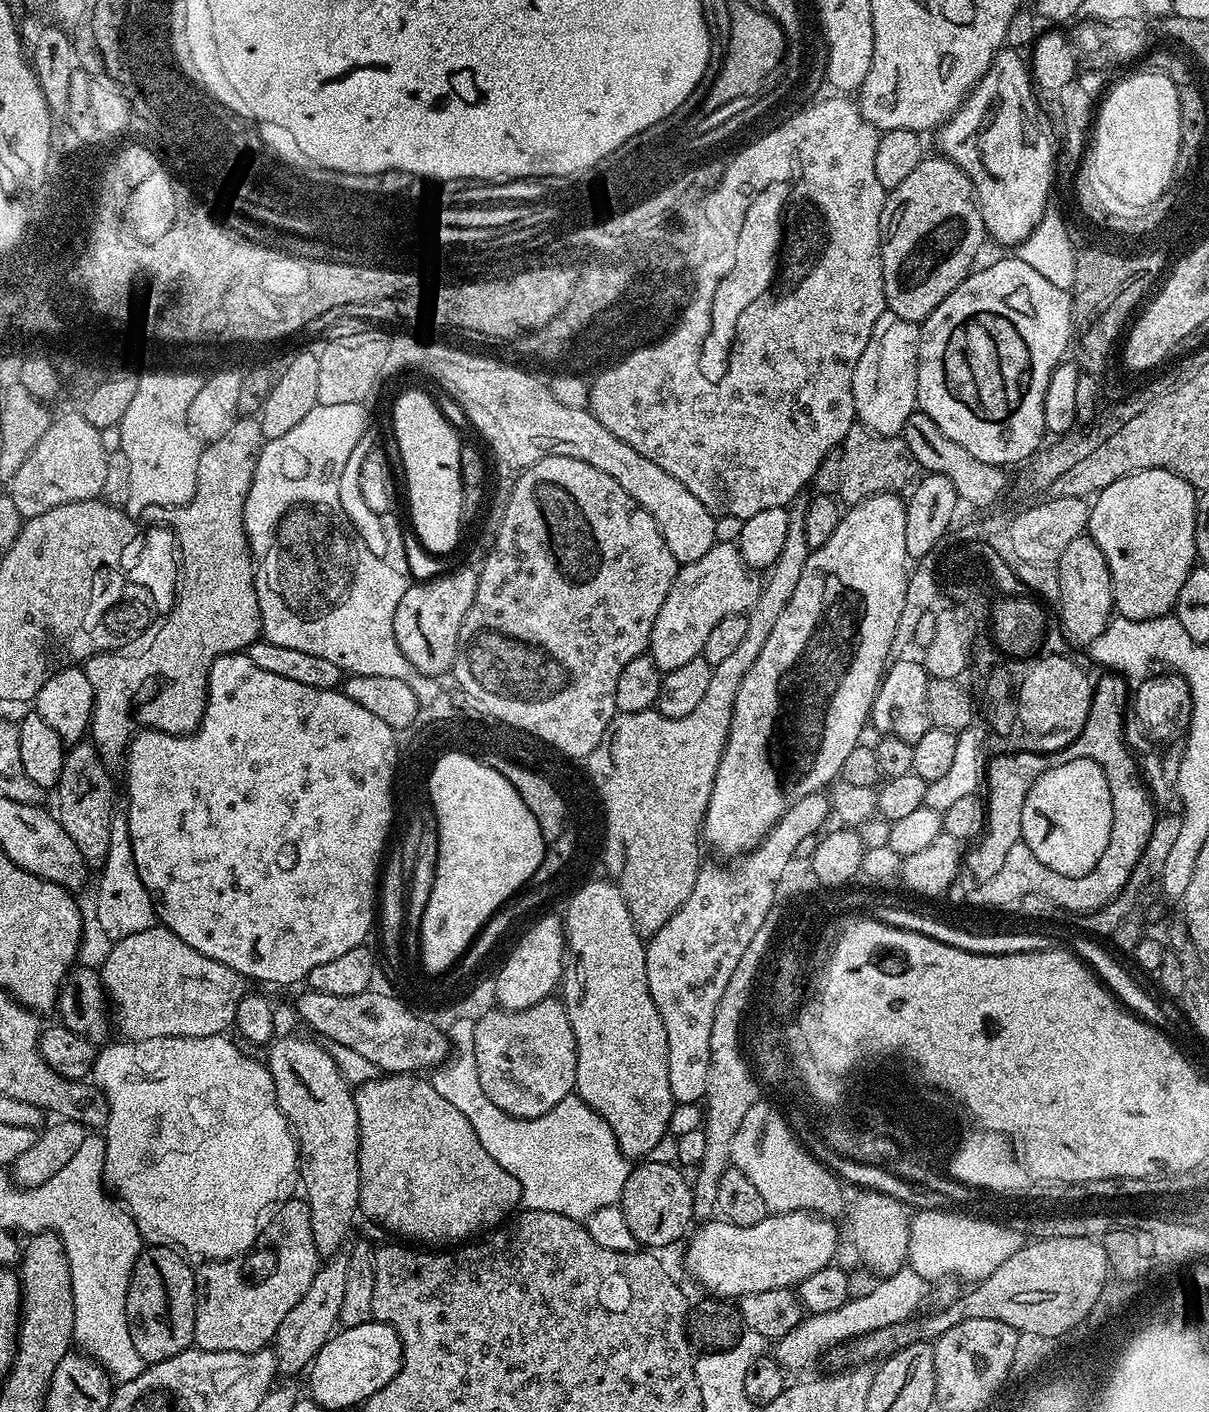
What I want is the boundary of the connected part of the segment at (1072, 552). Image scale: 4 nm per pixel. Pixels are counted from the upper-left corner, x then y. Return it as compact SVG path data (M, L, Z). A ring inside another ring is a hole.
M1085 534L1074 538L1056 565L1059 574L1060 618L1065 632L1076 642L1091 645L1094 638L1104 633L1112 618L1112 584L1109 582L1109 566L1097 543Z

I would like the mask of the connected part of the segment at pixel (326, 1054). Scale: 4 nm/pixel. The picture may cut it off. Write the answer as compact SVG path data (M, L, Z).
M283 1036L273 1040L267 1049L268 1073L272 1075L278 1106L296 1133L300 1150L299 1183L305 1192L314 1244L321 1257L329 1258L345 1247L344 1239L360 1212L356 1098L338 1070L336 1059L323 1043L304 1036Z

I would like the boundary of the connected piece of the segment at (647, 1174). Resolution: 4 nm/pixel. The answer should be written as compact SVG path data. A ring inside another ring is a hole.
M652 1158L637 1164L640 1165L629 1171L618 1201L619 1208L624 1211L626 1226L630 1226L630 1234L634 1234L637 1245L648 1250L660 1250L656 1248L676 1244L680 1239L683 1241L694 1224L695 1198L689 1177L687 1180L675 1163L663 1164Z

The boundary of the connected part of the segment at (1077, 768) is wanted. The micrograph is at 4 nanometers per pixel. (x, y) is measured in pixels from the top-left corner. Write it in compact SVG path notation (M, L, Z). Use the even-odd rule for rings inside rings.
M1074 758L1060 760L1041 772L1040 777L1032 784L1026 794L1026 802L1022 806L1021 841L1033 851L1039 862L1054 870L1056 874L1064 874L1067 878L1082 878L1082 874L1090 874L1098 860L1108 849L1110 830L1112 829L1112 795L1106 782L1106 774L1102 774L1102 766L1090 758Z

